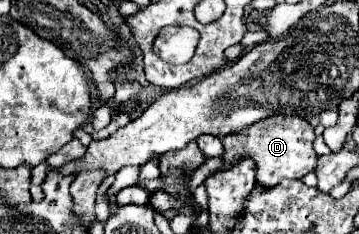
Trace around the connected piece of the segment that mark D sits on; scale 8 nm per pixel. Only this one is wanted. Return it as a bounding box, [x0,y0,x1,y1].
[222,116,316,188]

